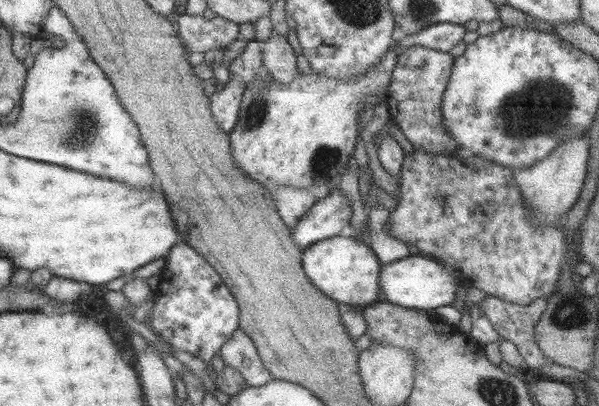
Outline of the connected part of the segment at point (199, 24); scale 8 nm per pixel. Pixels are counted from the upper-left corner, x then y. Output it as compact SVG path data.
M184 16L175 19L179 37L183 39L188 52L207 53L226 48L240 38L239 24L211 25L203 16Z

